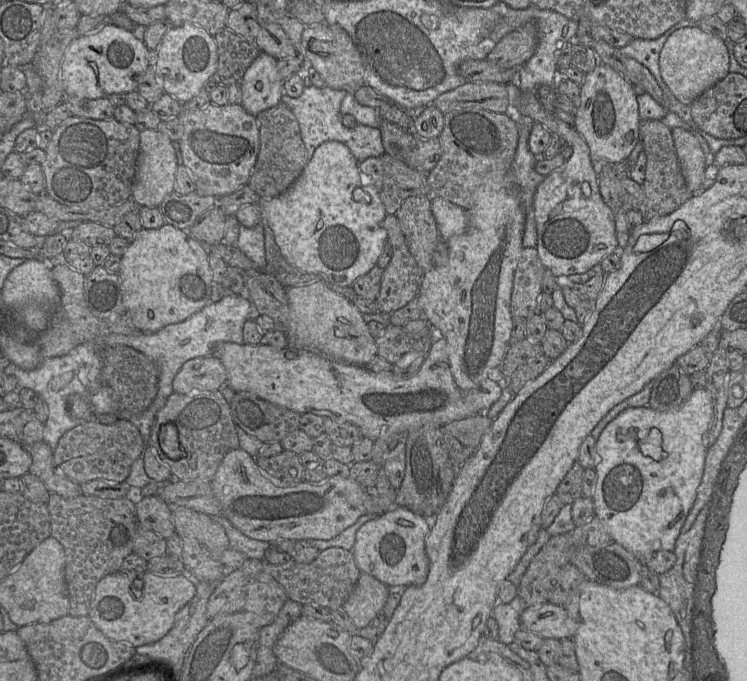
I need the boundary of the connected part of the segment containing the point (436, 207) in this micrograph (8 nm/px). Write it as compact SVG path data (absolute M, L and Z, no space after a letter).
M440 196L431 199L431 210L435 218L440 237L447 241L462 234L468 226L468 211Z

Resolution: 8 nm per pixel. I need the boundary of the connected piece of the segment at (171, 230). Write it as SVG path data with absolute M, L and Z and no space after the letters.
M170 224L137 232L121 257L119 277L125 311L144 333L182 322L210 303L213 280L206 247Z

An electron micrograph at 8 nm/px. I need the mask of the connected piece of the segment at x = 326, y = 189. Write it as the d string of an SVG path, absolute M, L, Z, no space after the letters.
M339 141L320 144L287 191L275 197L261 197L257 204L263 225L270 226L276 244L289 264L306 273L321 275L339 286L350 287L356 279L369 272L376 265L387 240L384 227L387 212L380 198L380 190L364 179L358 160Z

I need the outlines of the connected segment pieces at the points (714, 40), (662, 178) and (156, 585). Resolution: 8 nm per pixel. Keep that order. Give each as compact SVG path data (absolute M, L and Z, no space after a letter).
M685 27L667 38L660 53L659 68L673 95L681 103L690 105L730 72L728 49L722 39L698 27Z
M661 120L641 121L639 139L647 157L645 180L641 185L645 199L639 212L645 221L650 221L674 212L694 193L687 187L674 146L672 131L667 125Z
M119 570L103 577L97 584L90 605L88 617L98 630L108 639L128 643L133 647L151 644L163 638L172 628L175 615L196 593L194 583L180 574L172 577L162 577L151 572L144 572L136 579L137 572Z

